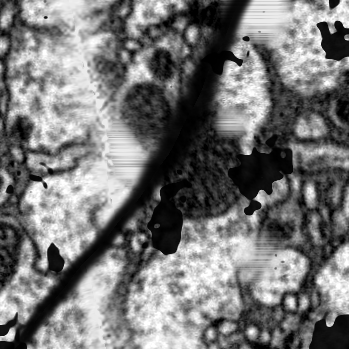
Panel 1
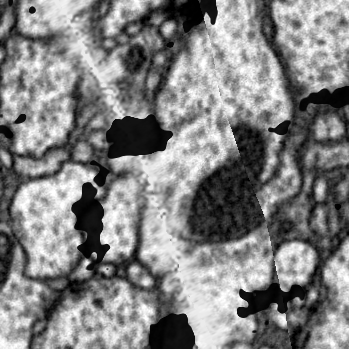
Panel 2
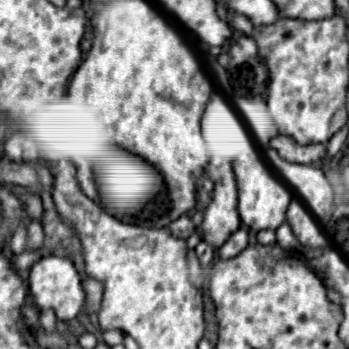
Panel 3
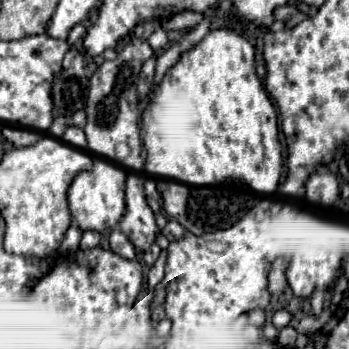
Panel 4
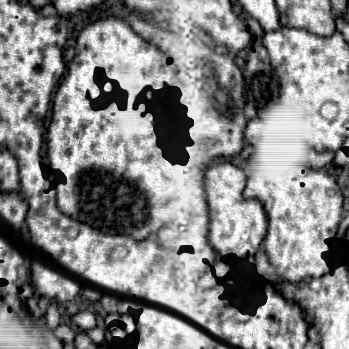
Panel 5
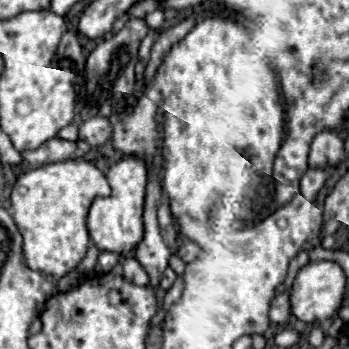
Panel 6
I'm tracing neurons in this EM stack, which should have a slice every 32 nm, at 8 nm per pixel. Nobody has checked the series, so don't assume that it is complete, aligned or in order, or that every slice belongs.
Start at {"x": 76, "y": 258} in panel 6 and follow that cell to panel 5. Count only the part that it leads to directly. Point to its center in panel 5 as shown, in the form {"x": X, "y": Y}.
{"x": 304, "y": 206}

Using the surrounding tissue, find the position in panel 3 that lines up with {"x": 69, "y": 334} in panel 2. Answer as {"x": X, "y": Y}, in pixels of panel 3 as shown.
{"x": 300, "y": 302}

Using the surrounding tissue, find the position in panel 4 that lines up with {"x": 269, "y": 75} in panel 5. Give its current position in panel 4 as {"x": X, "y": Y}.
{"x": 61, "y": 81}

